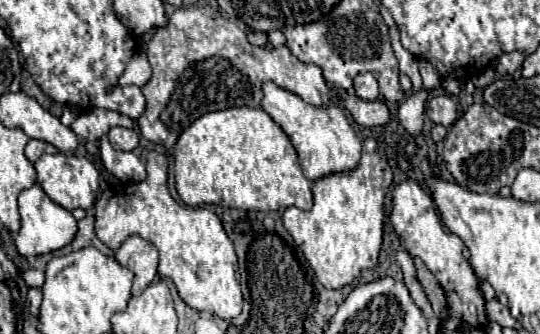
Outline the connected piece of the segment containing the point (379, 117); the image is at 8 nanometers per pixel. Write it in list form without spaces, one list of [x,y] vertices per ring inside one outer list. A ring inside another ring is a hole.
[[[351,90],[347,94],[347,98],[343,98],[341,104],[347,110],[351,110],[351,114],[353,114],[353,118],[355,118],[357,124],[363,124],[363,126],[379,126],[379,124],[387,124],[389,122],[389,108],[381,100],[365,102],[365,100],[357,98],[355,92]]]

